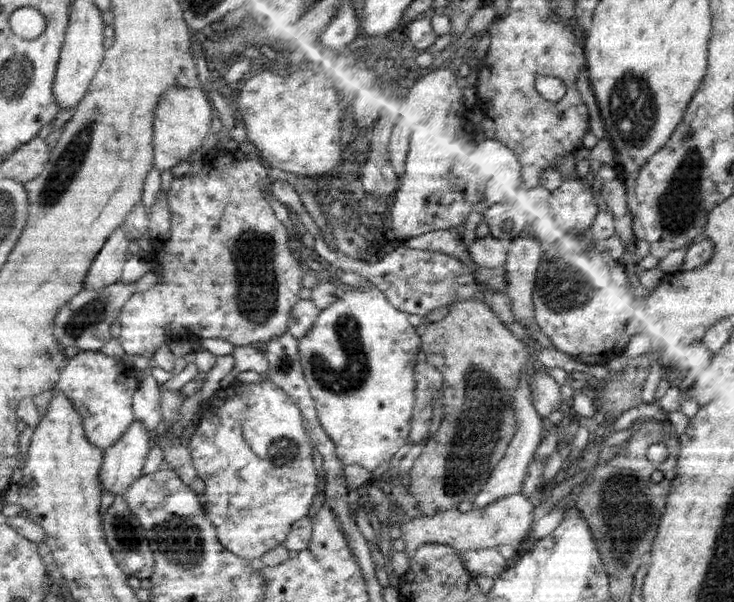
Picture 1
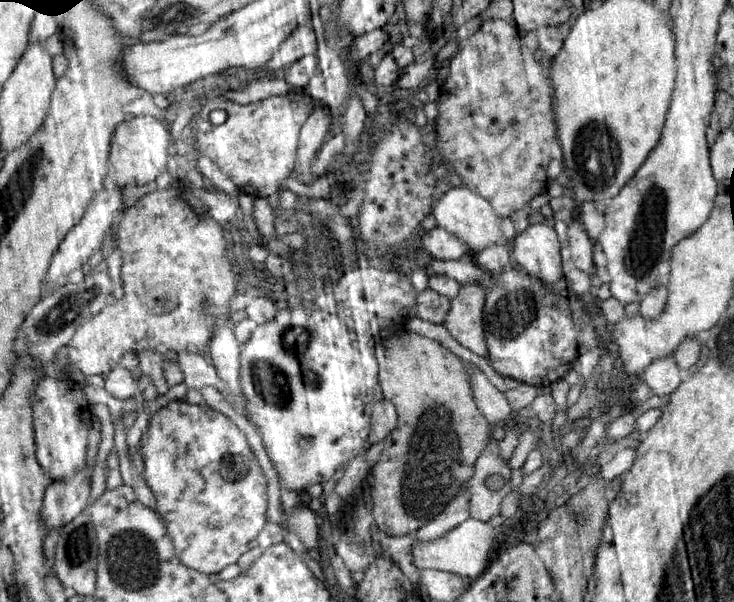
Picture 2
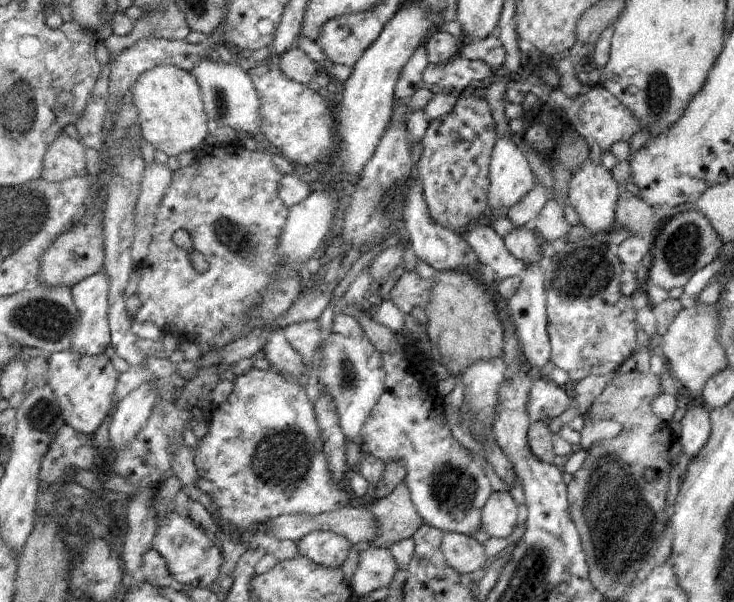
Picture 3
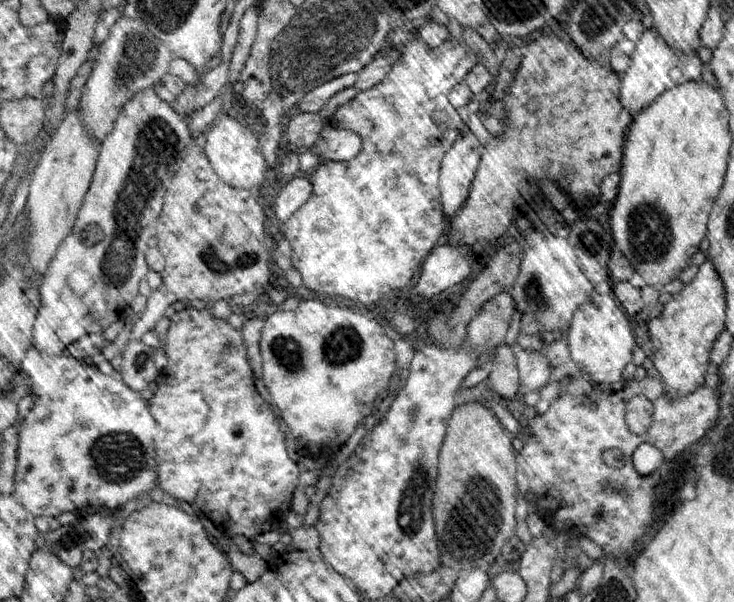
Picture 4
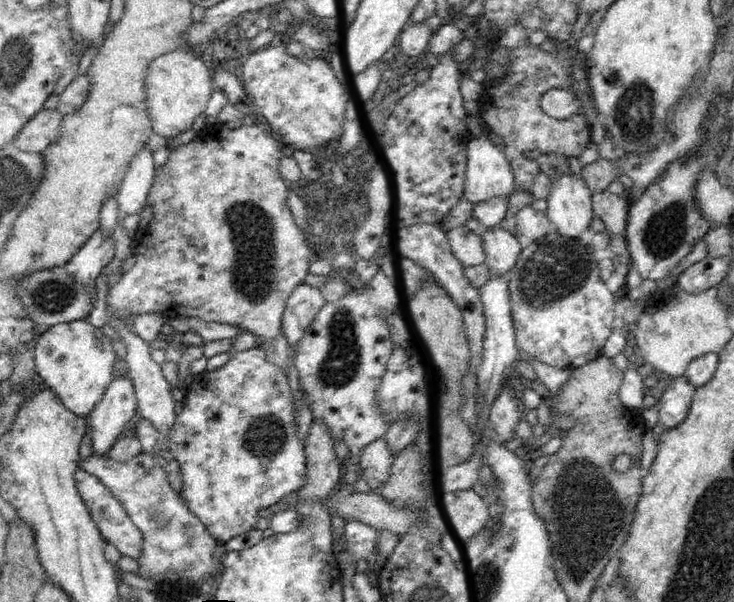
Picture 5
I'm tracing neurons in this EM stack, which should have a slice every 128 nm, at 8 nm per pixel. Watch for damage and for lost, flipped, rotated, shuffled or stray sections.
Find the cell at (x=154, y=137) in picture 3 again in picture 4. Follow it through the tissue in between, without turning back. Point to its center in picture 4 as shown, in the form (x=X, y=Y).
(x=235, y=153)

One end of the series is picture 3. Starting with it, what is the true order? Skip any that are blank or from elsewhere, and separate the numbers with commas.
3, 5, 1, 2, 4

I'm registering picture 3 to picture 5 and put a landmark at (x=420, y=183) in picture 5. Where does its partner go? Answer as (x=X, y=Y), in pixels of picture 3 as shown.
(x=451, y=194)

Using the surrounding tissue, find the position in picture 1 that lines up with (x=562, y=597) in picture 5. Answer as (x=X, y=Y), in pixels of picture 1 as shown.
(x=605, y=589)

